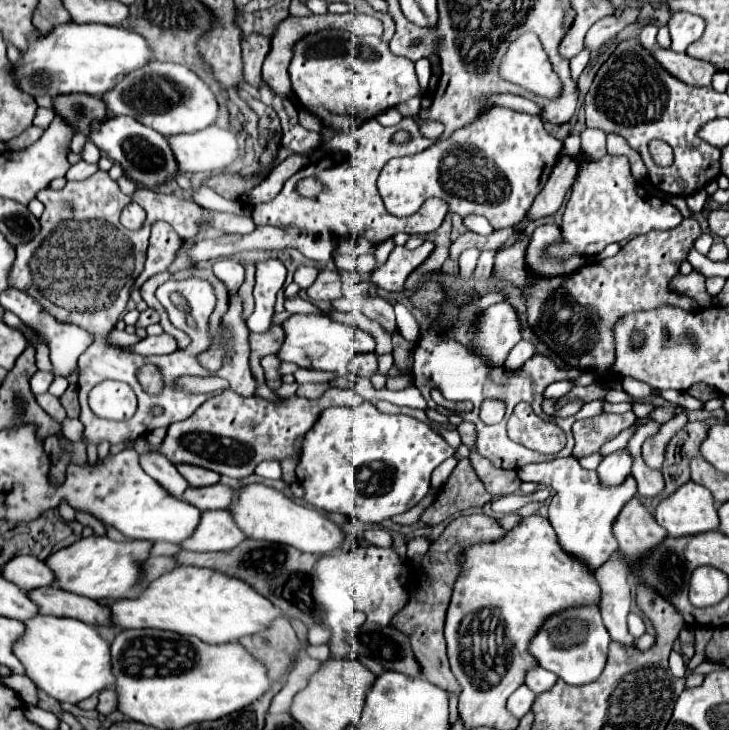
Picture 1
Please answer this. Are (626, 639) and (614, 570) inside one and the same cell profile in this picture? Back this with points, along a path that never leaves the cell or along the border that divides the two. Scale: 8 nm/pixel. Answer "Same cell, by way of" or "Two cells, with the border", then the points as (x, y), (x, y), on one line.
Same cell, by way of (625, 639)

